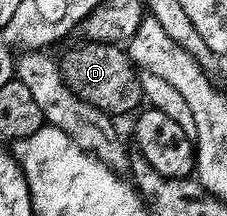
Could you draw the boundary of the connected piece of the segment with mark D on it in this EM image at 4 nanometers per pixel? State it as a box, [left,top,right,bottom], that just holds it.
[59,40,143,116]

